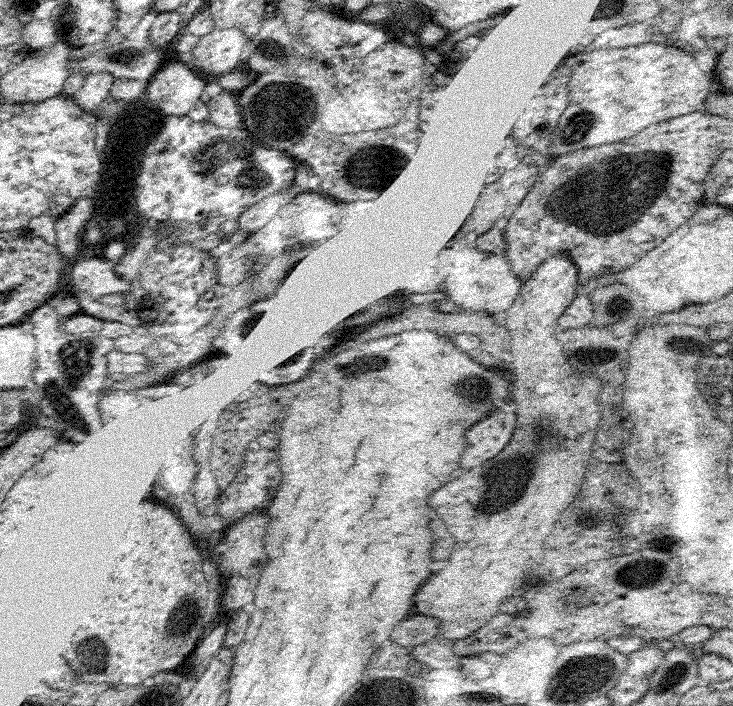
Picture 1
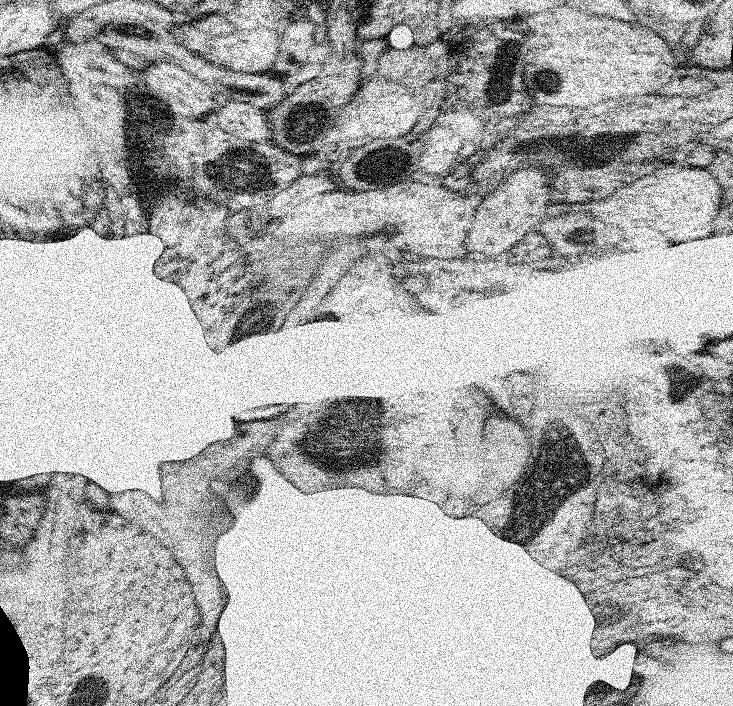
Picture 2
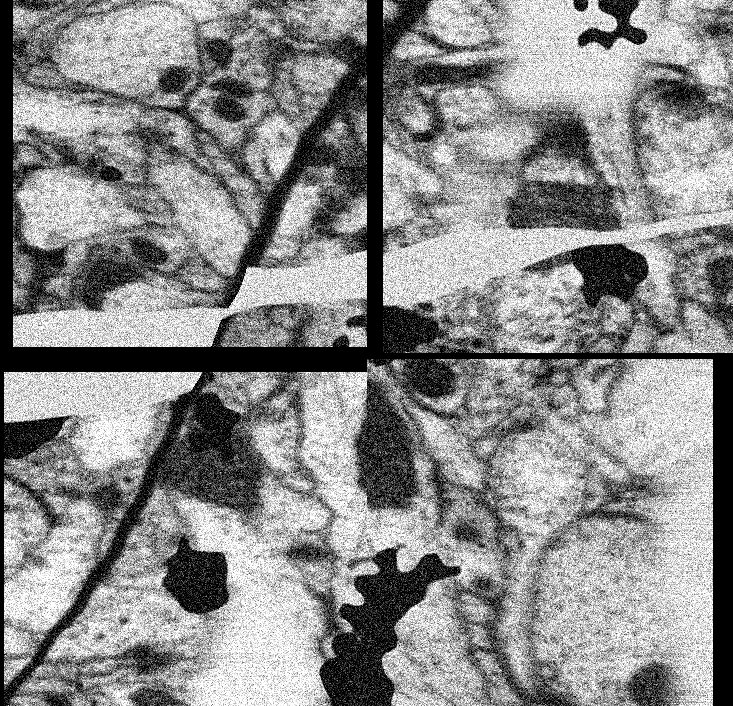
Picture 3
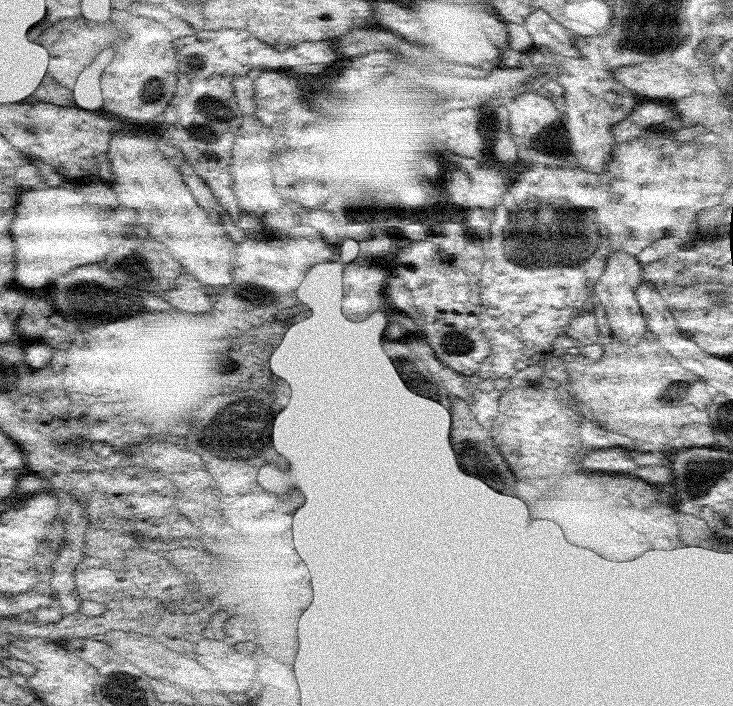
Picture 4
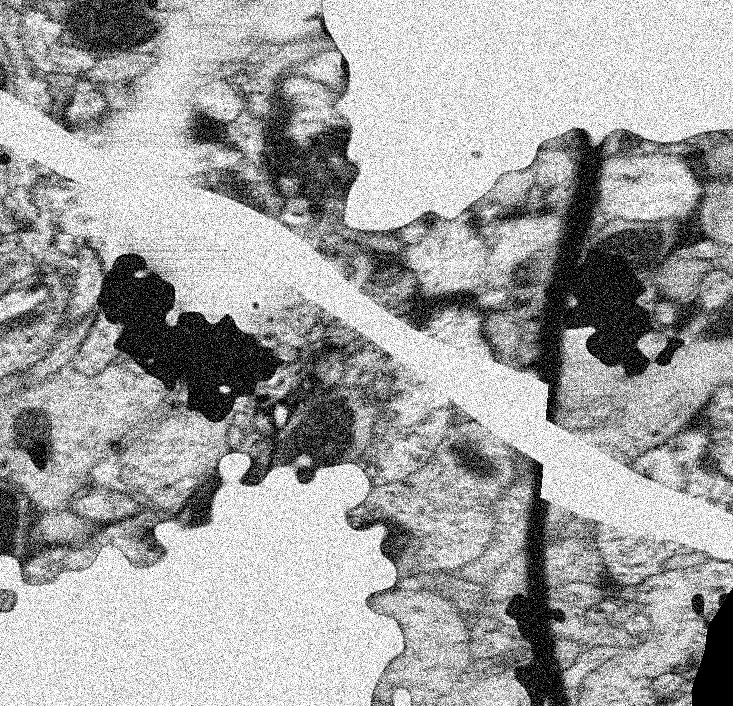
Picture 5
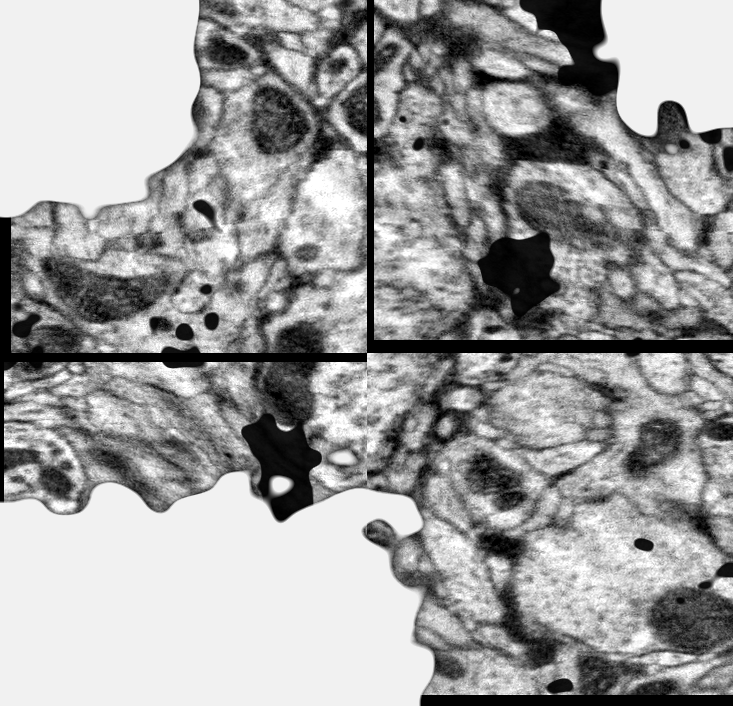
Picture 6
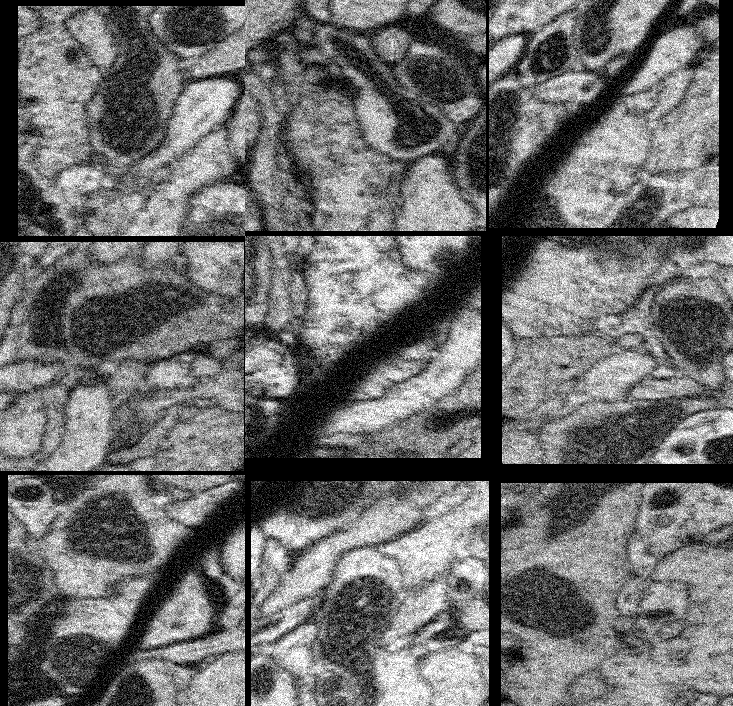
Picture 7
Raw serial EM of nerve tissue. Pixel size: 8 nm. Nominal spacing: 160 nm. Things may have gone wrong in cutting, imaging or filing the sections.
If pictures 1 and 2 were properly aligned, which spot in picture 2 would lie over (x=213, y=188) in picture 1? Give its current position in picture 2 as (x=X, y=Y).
(x=229, y=189)

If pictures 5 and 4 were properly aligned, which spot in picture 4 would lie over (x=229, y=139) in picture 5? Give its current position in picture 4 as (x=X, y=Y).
(x=521, y=157)

